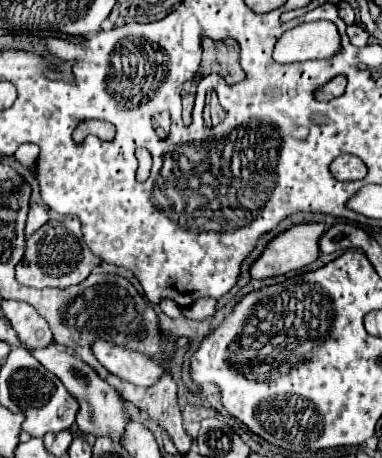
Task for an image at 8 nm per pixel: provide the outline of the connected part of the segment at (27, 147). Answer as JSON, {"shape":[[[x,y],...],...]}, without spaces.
{"shape":[[[24,143],[16,151],[16,161],[20,161],[24,167],[30,168],[38,159],[38,145]]]}

